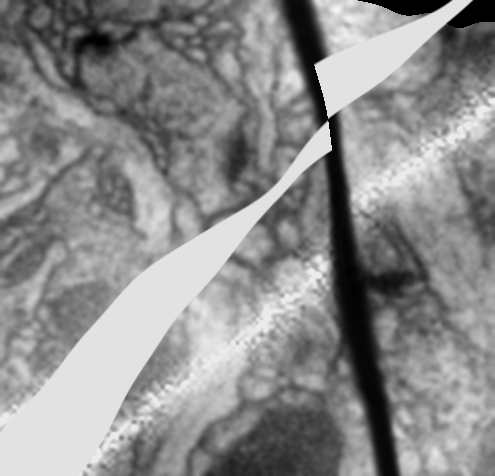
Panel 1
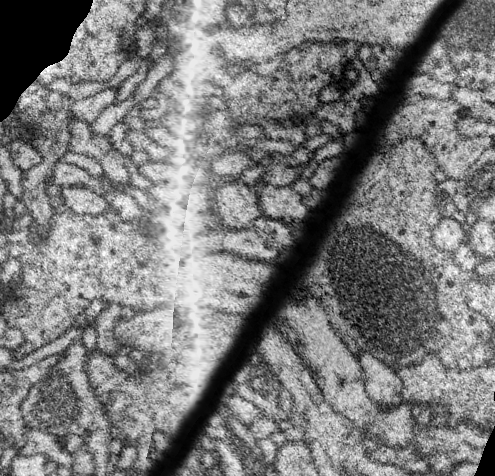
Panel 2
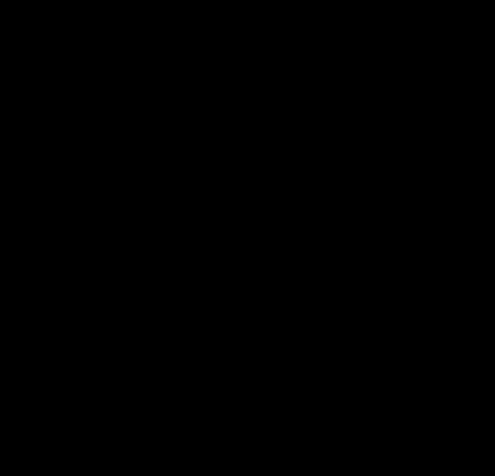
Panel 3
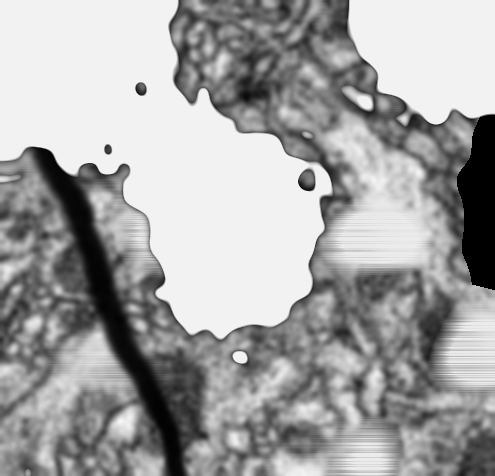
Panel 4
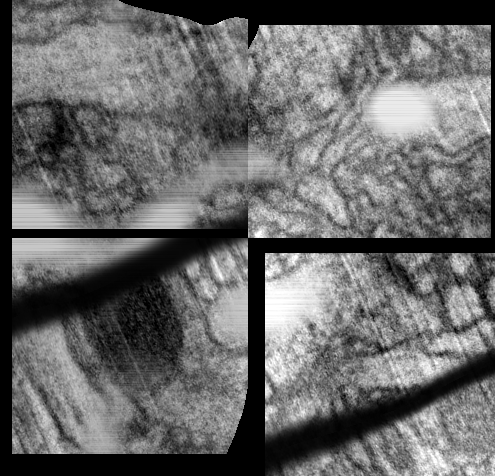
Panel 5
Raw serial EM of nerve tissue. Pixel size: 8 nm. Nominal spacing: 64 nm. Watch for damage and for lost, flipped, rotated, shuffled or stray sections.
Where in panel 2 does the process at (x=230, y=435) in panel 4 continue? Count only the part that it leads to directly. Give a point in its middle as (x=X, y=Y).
(x=448, y=236)

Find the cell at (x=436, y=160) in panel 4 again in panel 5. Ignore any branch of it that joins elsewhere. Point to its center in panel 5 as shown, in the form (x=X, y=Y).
(x=466, y=49)

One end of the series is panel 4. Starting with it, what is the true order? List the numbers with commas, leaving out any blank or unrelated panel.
4, 2, 5, 1

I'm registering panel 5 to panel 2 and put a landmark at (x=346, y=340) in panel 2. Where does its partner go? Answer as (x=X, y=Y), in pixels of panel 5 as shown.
(x=89, y=369)

